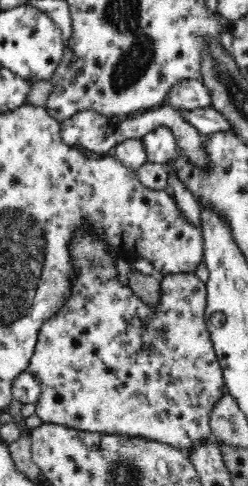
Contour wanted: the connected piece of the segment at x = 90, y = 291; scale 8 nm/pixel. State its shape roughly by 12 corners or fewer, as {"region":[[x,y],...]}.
{"region":[[106,245],[28,372],[43,423],[213,440],[226,395],[206,282],[162,275],[152,311]]}

